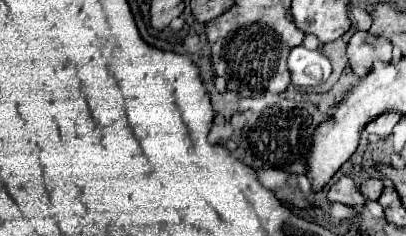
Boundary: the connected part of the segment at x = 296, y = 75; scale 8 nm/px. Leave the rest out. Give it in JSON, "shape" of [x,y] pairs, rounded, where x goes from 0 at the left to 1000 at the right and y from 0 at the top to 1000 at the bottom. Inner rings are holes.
{"shape":[[[722,199],[707,242],[707,292],[722,360],[776,369],[815,318],[815,267],[791,216],[761,216],[751,199]]]}

